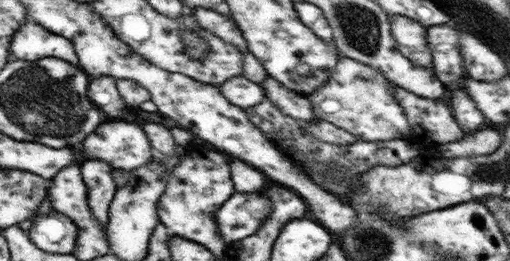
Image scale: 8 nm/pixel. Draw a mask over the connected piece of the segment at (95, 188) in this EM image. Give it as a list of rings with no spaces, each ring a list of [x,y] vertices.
[[[91,159],[83,163],[82,176],[89,186],[89,207],[101,224],[108,224],[108,210],[118,190],[113,177],[113,168],[105,161]]]

